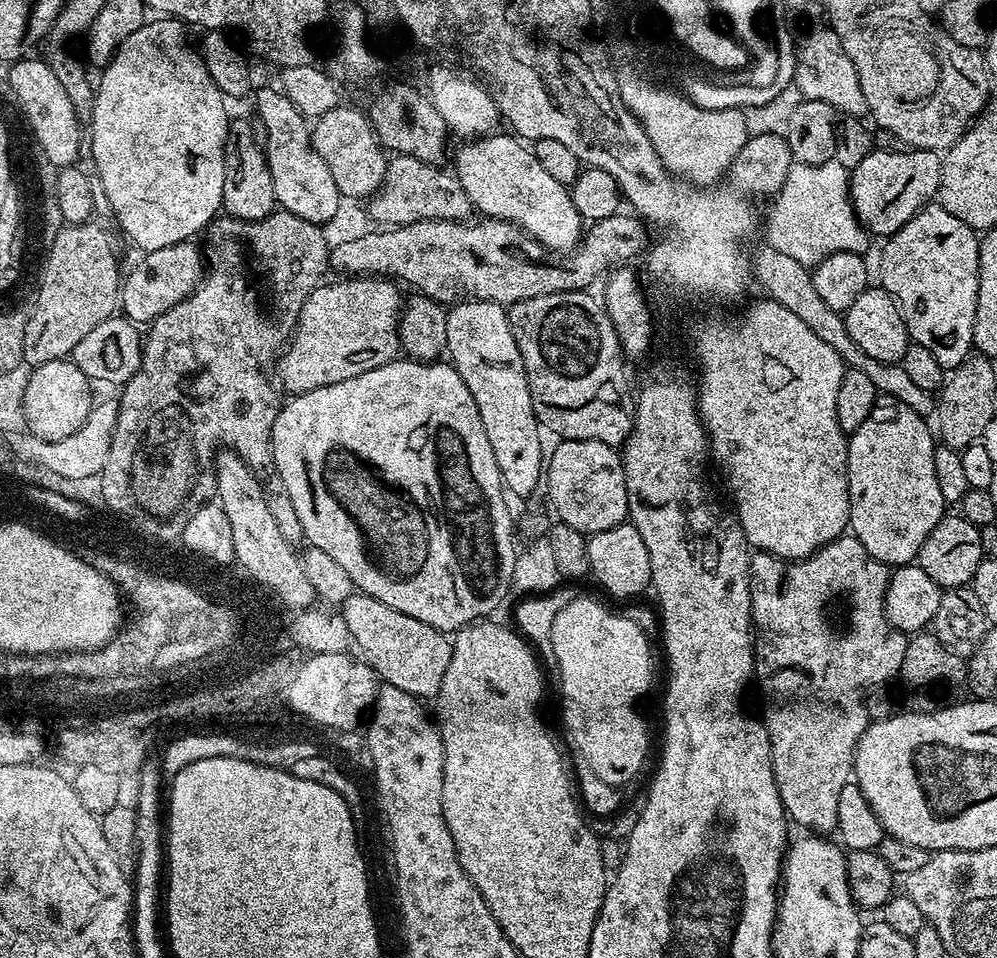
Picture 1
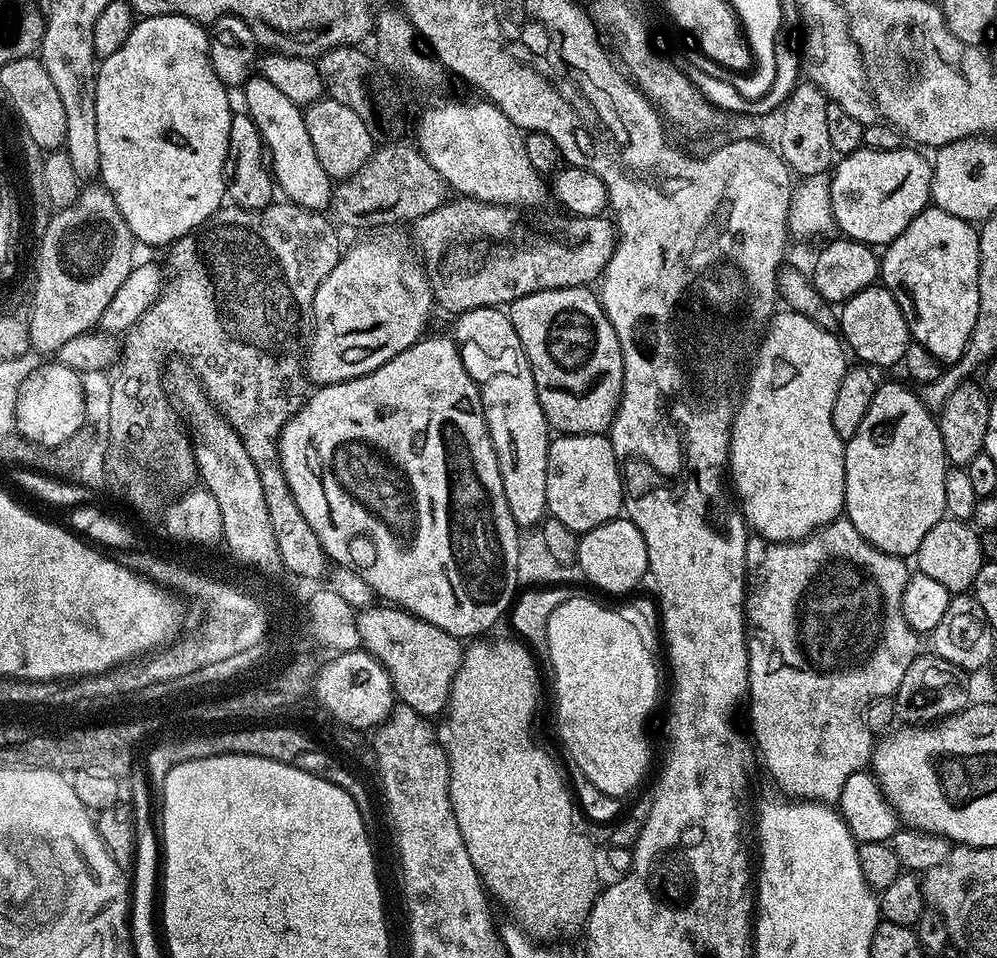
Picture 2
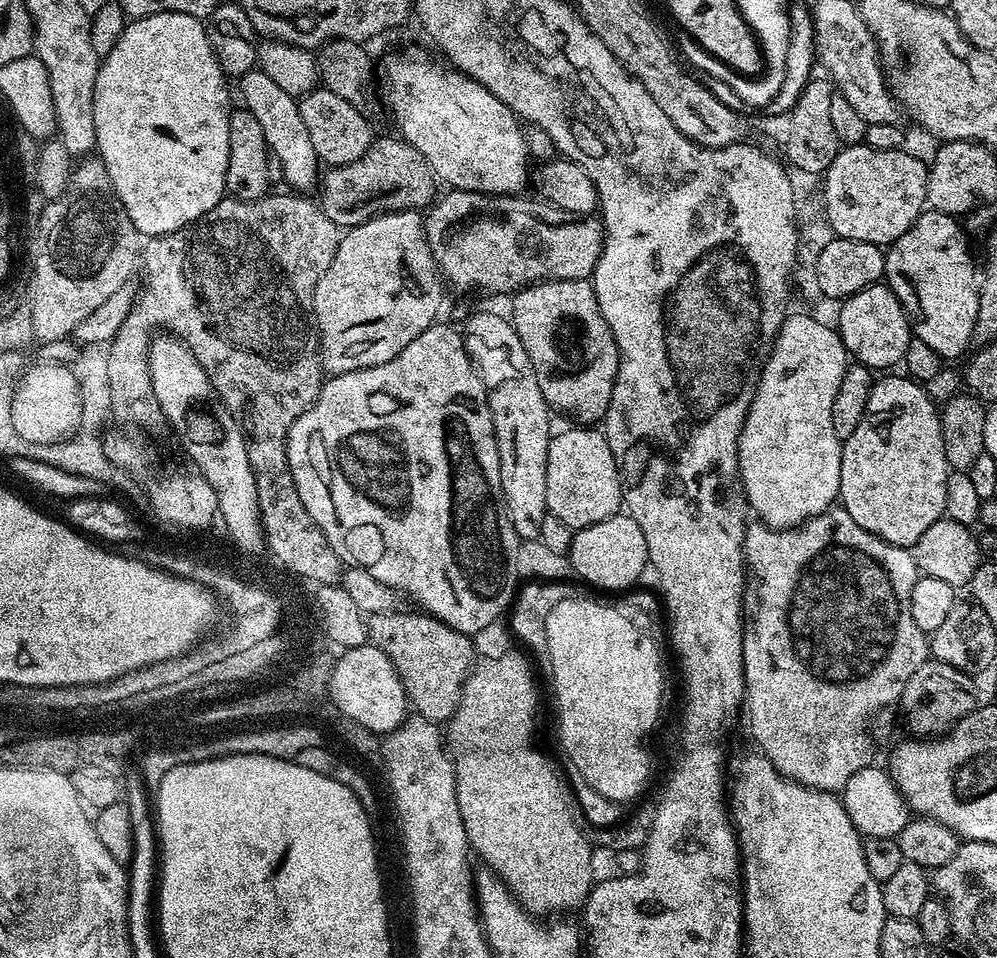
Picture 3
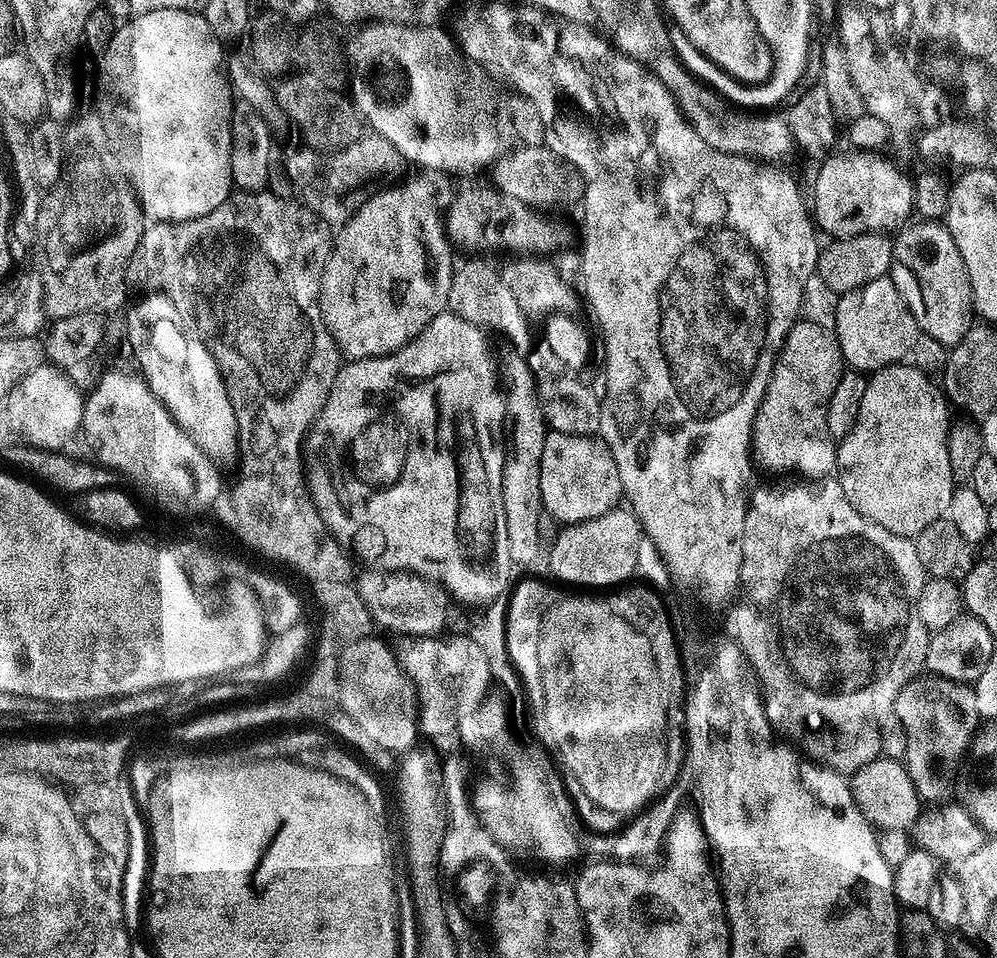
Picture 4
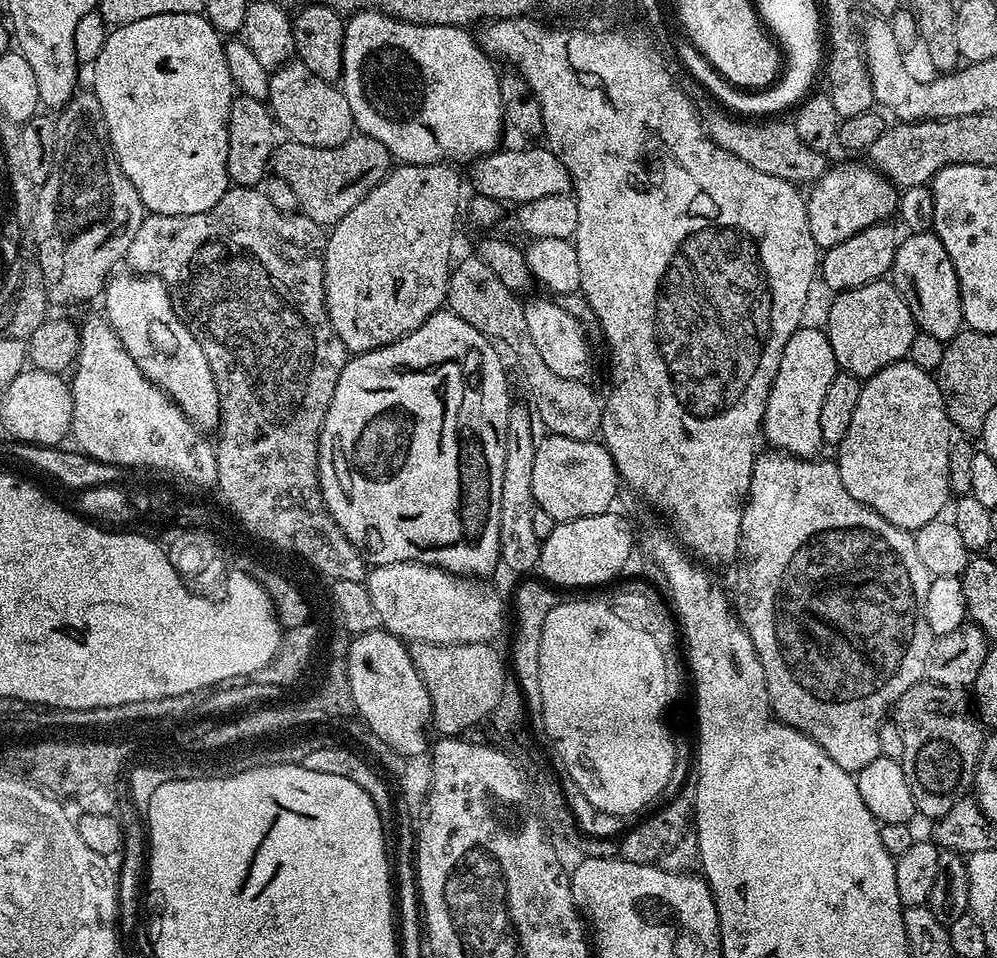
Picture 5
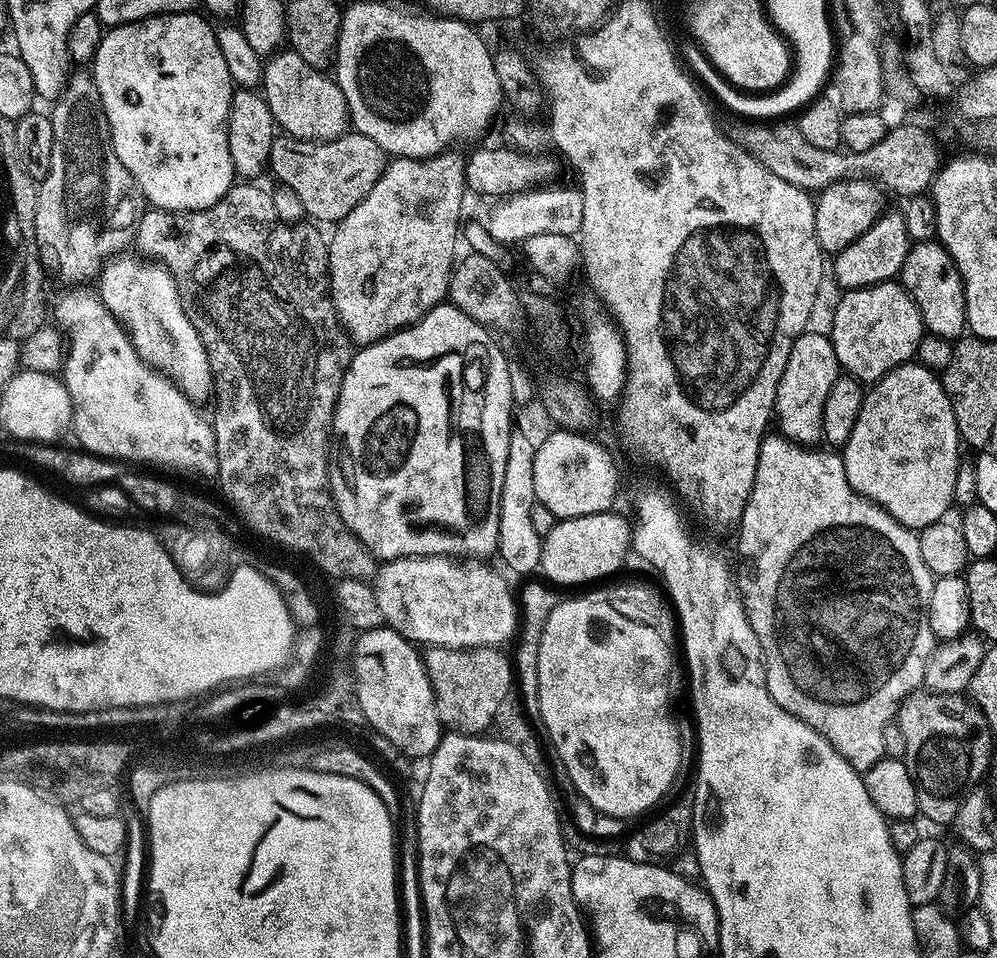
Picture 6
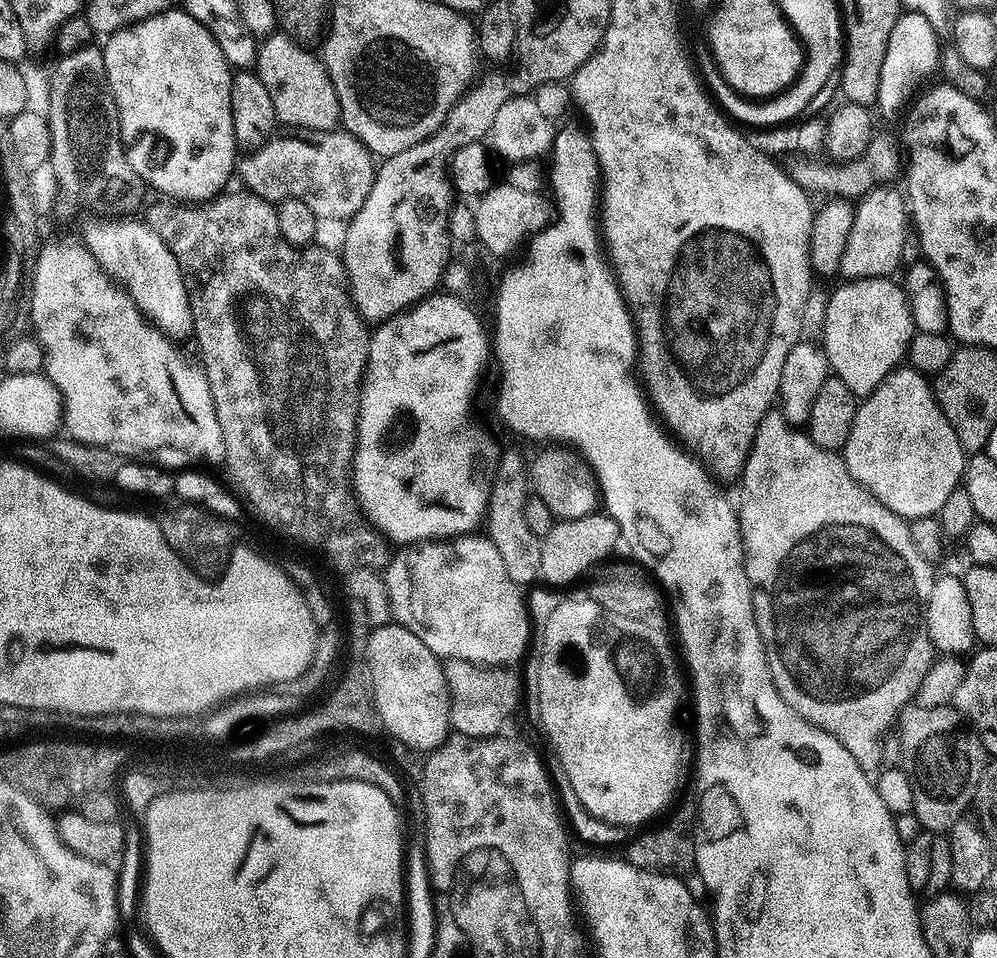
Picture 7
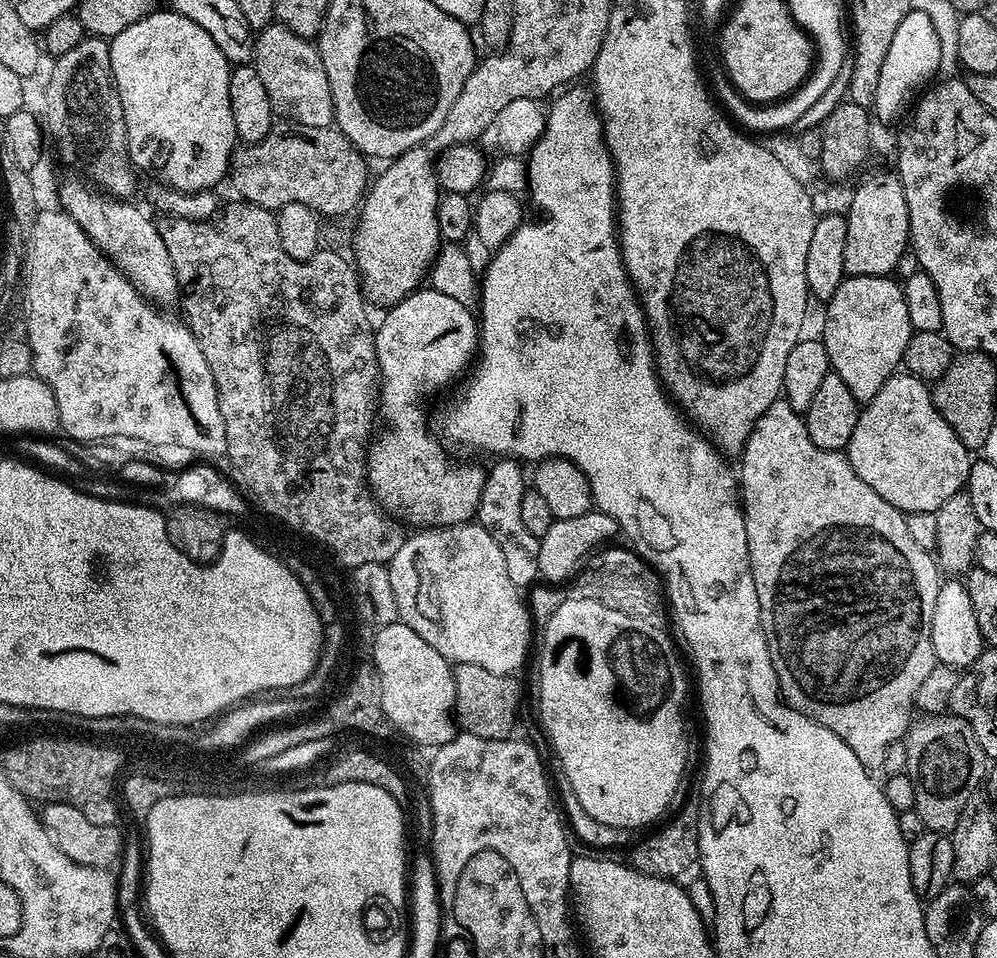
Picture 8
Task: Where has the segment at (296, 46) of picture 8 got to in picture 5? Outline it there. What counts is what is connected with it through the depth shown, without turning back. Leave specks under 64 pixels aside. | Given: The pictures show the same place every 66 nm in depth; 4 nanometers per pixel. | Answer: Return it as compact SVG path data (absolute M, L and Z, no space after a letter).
M299 62L284 64L269 75L267 103L275 123L284 124L287 135L297 144L333 148L342 146L357 131L350 102L346 102L343 91L333 81L318 78Z

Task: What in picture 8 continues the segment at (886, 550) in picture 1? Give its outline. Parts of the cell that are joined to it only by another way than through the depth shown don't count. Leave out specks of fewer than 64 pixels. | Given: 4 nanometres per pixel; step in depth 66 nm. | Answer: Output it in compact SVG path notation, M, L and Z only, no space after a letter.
M894 374L891 376L882 386L882 390L878 390L878 394L874 394L874 398L861 407L860 417L854 426L854 434L850 434L846 455L854 474L858 474L858 478L862 478L862 482L866 482L866 486L870 486L870 490L874 490L874 494L882 494L882 498L886 498L886 502L890 502L890 506L899 508L905 514L935 512L936 509L942 506L942 502L946 502L946 498L950 498L955 492L961 491L967 485L973 457L970 455L969 448L958 438L958 434L954 434L950 422L946 422L946 418L942 418L942 414L937 410L936 403L932 401L929 385L911 374L900 375Z

